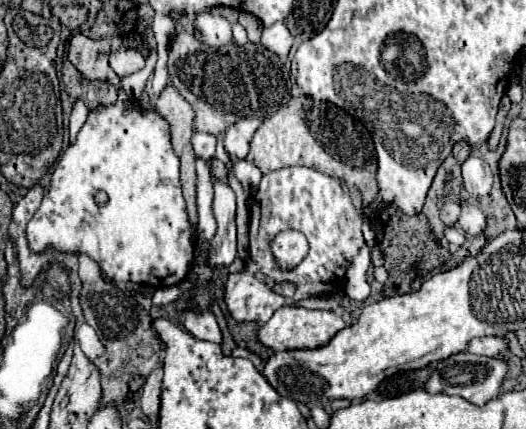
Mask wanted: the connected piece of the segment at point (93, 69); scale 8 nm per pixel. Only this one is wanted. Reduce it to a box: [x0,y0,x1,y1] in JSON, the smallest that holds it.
[69,34,121,88]

